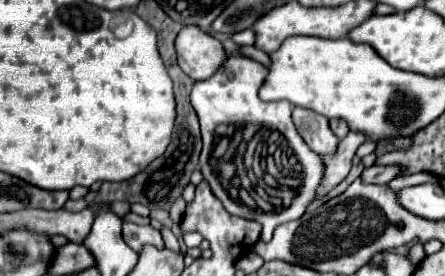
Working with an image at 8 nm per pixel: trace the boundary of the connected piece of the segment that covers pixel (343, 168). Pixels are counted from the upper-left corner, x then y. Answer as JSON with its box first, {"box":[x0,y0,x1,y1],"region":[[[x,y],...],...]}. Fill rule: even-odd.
{"box":[315,132,369,200],"region":[[[349,132],[345,138],[339,140],[335,156],[321,156],[321,160],[325,164],[325,176],[321,180],[321,188],[317,188],[315,200],[327,196],[335,186],[339,186],[347,178],[357,148],[367,140],[369,138],[361,136],[361,132]]]}

